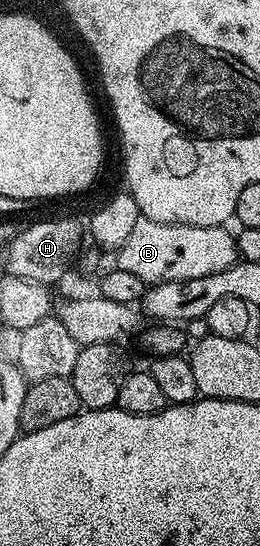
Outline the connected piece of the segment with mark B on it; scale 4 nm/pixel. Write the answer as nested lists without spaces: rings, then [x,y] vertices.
[[[141,215],[126,243],[116,252],[114,266],[133,273],[148,286],[214,275],[232,267],[240,258],[239,243],[227,230],[224,226],[168,225]]]

